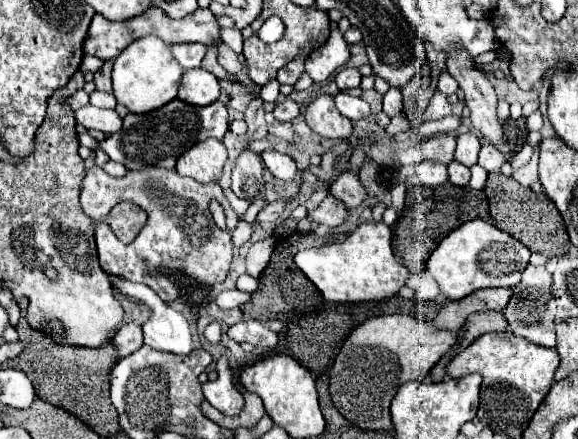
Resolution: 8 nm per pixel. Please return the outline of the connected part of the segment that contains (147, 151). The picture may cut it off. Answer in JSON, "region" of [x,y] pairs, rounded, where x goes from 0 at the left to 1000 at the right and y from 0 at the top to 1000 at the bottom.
{"region":[[[301,226],[291,239],[249,262],[221,257],[215,267],[211,294],[183,312],[173,326],[173,339],[194,367],[211,371],[218,385],[249,385],[256,376],[301,385],[308,358],[343,321],[353,321],[360,312],[384,317],[394,294],[391,285],[394,285],[394,248],[384,230],[370,230],[367,239],[356,244],[336,244],[311,226]]]}

